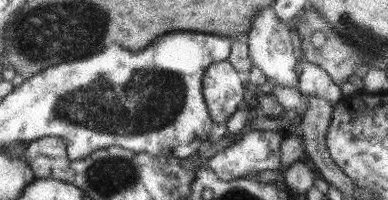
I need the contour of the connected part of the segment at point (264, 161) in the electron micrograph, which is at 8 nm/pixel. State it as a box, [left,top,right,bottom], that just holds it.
[205,128,281,181]

